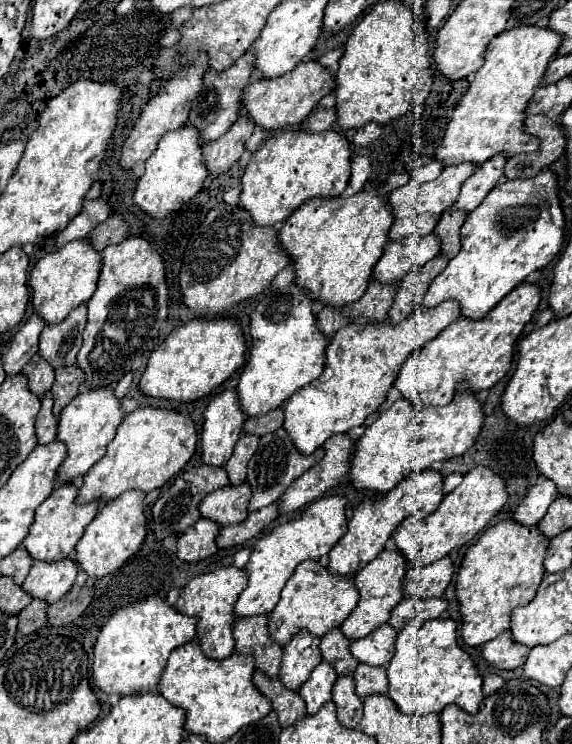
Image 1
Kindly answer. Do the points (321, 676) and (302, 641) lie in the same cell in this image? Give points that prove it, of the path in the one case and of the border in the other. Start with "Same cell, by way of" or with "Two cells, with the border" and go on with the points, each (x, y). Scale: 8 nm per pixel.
Two cells, with the border (299, 690), (300, 687), (302, 687), (302, 685), (308, 680), (308, 677), (310, 677), (310, 673), (312, 673), (312, 671), (323, 660)

